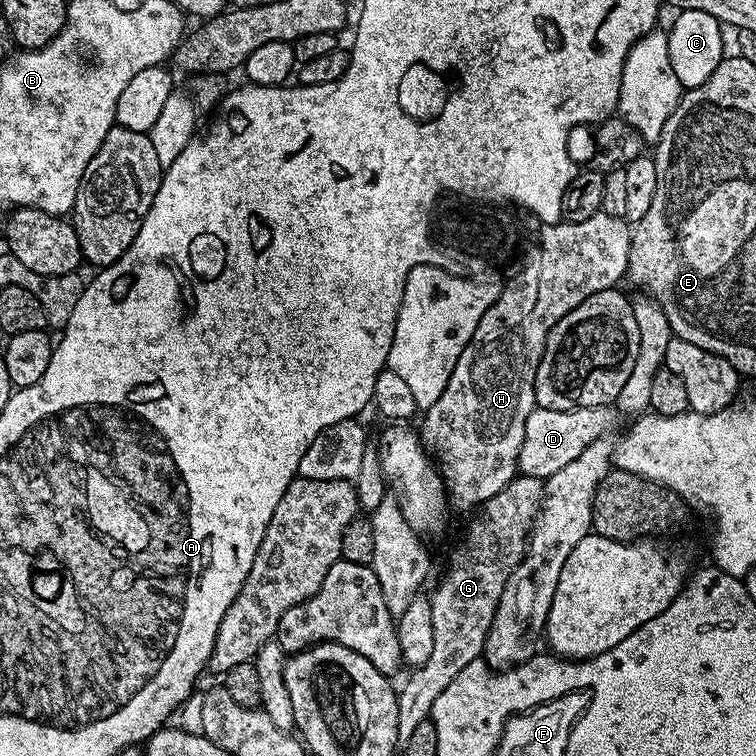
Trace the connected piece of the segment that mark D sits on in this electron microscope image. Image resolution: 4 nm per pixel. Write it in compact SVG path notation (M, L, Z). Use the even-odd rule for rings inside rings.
M611 407L579 408L578 410L546 410L535 408L526 418L526 434L522 438L522 448L518 454L517 469L523 475L533 476L542 482L548 477L558 474L562 466L574 462L586 446L595 440L603 440L615 422L617 413Z

